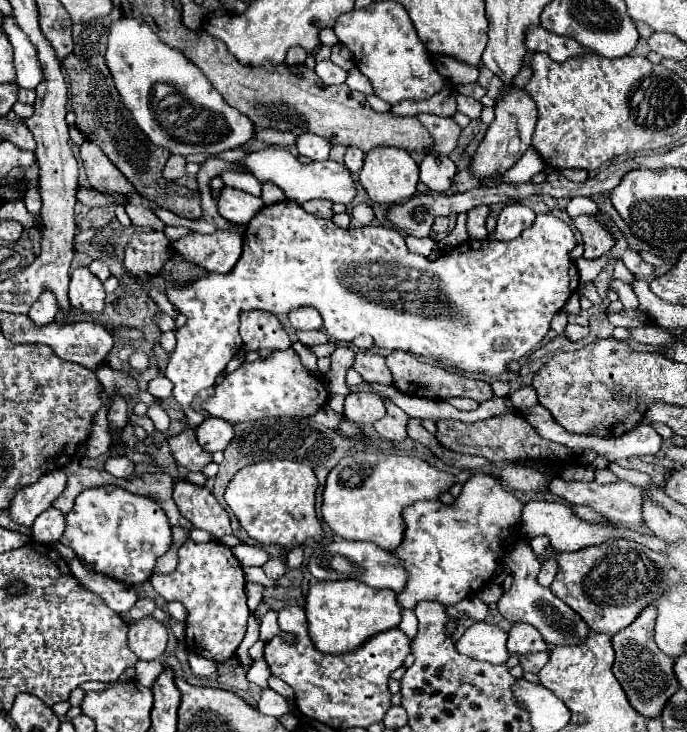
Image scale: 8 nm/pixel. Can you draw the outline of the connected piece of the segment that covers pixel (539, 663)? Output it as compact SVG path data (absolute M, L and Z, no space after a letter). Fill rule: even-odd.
M536 652L536 654L530 654L522 660L522 668L524 672L532 672L532 674L538 674L544 666L546 666L546 660L548 660L548 654L546 652Z

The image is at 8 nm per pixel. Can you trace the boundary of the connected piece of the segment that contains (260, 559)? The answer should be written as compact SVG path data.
M236 546L232 552L244 567L248 565L262 567L268 560L268 554L264 554L262 548L258 546Z

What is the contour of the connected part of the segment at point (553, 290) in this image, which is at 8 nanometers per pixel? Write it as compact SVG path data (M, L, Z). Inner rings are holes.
M282 200L270 206L264 206L262 212L258 212L258 216L254 216L254 220L250 220L250 228L246 228L244 234L244 250L240 260L236 262L236 266L230 270L230 274L216 274L216 272L204 272L200 278L188 282L188 284L174 284L166 280L166 274L160 274L158 280L164 280L164 294L166 298L174 304L174 308L178 308L180 314L186 316L186 324L176 332L176 348L170 356L168 368L166 368L166 378L174 384L174 398L178 400L178 404L186 410L188 416L188 424L202 424L204 416L196 410L192 410L192 400L194 396L204 390L210 388L214 384L214 378L226 368L226 364L232 360L232 356L237 354L242 347L242 339L239 334L239 316L244 310L266 310L272 314L288 314L298 306L312 306L320 312L322 320L324 320L324 330L328 336L340 340L340 342L352 342L356 336L368 334L374 338L374 346L382 348L382 350L404 350L410 352L414 356L420 358L428 358L428 360L438 360L450 368L458 368L462 372L476 372L476 374L504 374L508 372L508 364L514 360L520 360L526 352L530 352L534 348L534 344L540 344L542 338L548 334L550 330L550 322L552 318L564 308L566 300L572 296L572 292L578 288L580 280L578 280L578 270L576 264L568 258L568 252L576 246L576 238L574 232L570 230L568 224L564 224L562 220L554 218L552 214L538 214L534 226L526 228L516 240L510 242L496 242L496 240L466 240L462 242L458 248L450 250L448 254L438 256L436 260L428 260L426 256L420 254L412 254L406 250L404 244L404 236L398 230L386 228L386 226L360 226L360 228L348 228L342 230L338 226L332 224L332 220L324 220L318 218L314 214L308 214L306 210L302 210L300 204L294 204L292 200Z

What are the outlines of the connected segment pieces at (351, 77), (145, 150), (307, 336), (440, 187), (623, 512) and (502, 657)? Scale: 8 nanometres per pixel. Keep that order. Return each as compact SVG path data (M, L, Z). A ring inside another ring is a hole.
M354 68L354 70L350 70L350 74L348 74L348 80L346 80L346 84L350 84L350 88L356 88L356 90L360 90L360 92L364 92L366 96L372 96L374 92L374 88L370 88L370 82Z
M70 54L62 62L62 66L66 68L70 78L70 102L72 102L72 112L76 114L76 128L84 134L84 138L102 148L102 152L132 182L132 186L136 188L140 196L150 198L150 202L156 202L158 206L170 208L182 218L196 220L202 214L200 194L164 178L162 170L166 160L170 158L170 152L166 148L154 146L144 136L144 132L134 124L130 112L122 106L118 98L118 92L114 88L114 82L106 68L104 58L92 56L88 62L82 62L74 54Z
M310 330L310 332L296 332L298 334L298 340L302 344L308 344L308 346L314 346L314 344L326 344L330 338L322 332L322 330Z
M426 154L420 162L420 182L434 192L446 192L452 186L456 166L448 156Z
M554 476L554 480L550 480L550 492L554 492L554 496L558 496L562 502L574 506L574 504L582 504L588 506L590 510L610 518L612 522L624 524L624 526L636 526L642 524L642 496L640 496L640 488L630 484L630 482L614 482L614 484L598 484L598 482L572 482L572 480L562 480L560 476Z
M486 622L472 624L464 632L464 636L456 642L456 648L460 654L490 664L504 664L508 660L506 632L496 624L486 624Z

